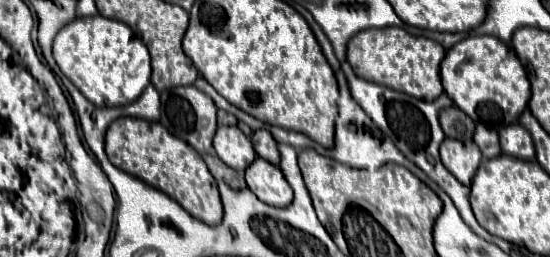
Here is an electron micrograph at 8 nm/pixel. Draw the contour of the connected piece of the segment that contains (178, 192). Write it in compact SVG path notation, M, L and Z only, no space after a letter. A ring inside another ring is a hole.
M119 117L107 129L105 153L115 167L167 193L179 205L183 205L195 219L207 225L221 223L223 207L219 191L205 161L191 145L185 145L185 141L173 137L161 123L137 117Z

